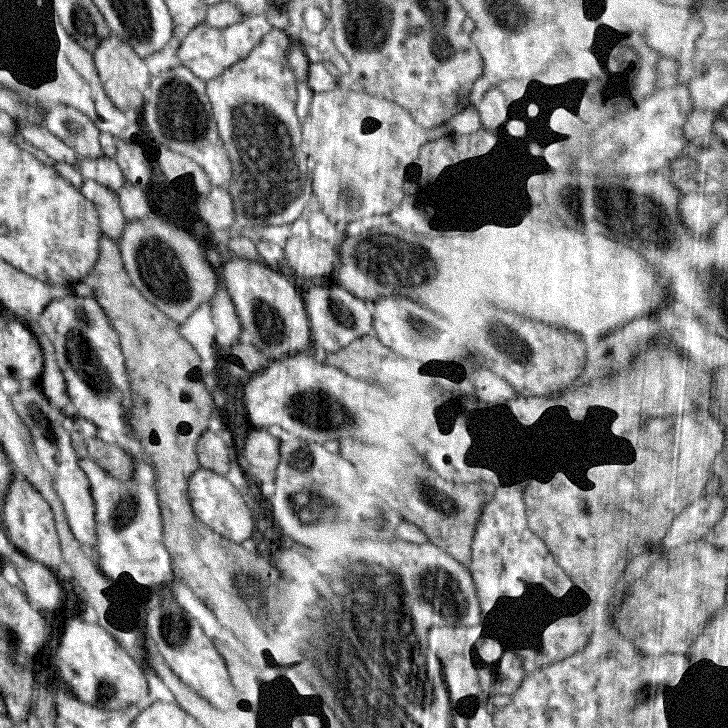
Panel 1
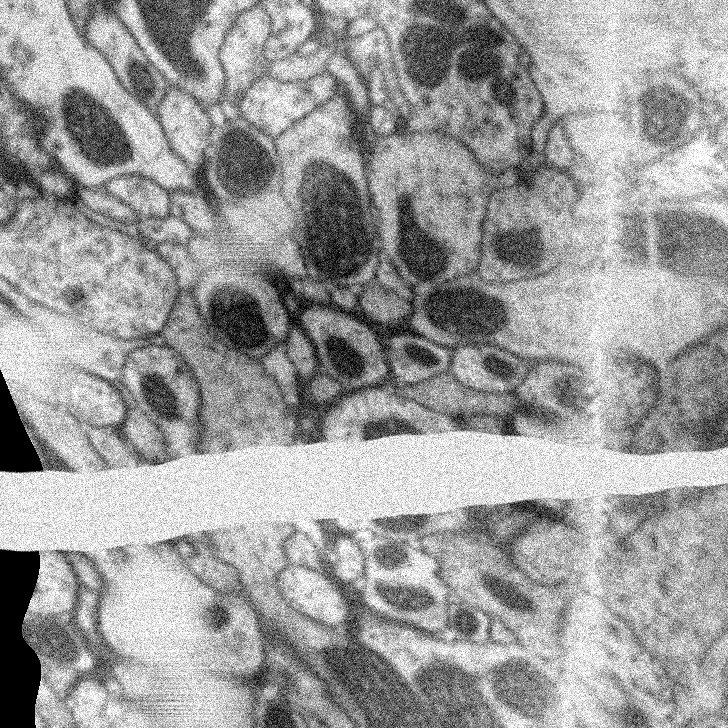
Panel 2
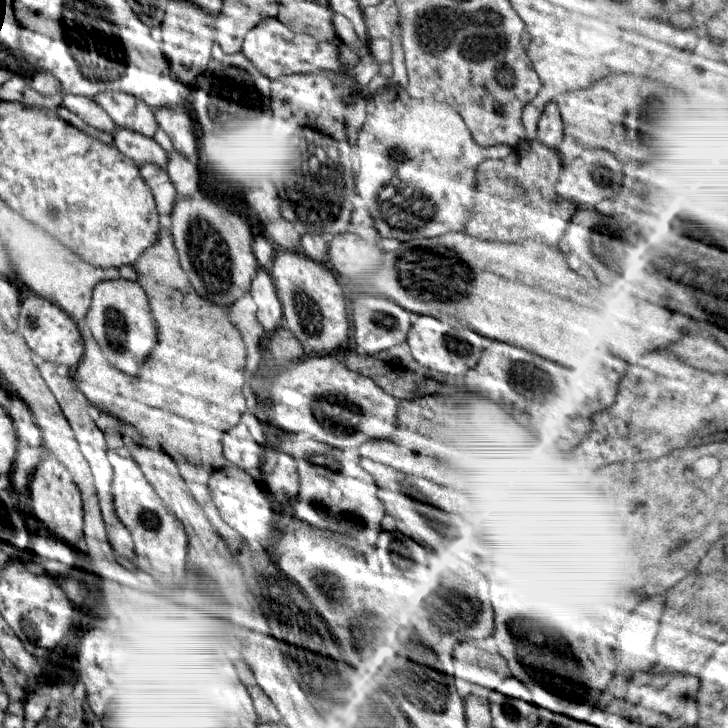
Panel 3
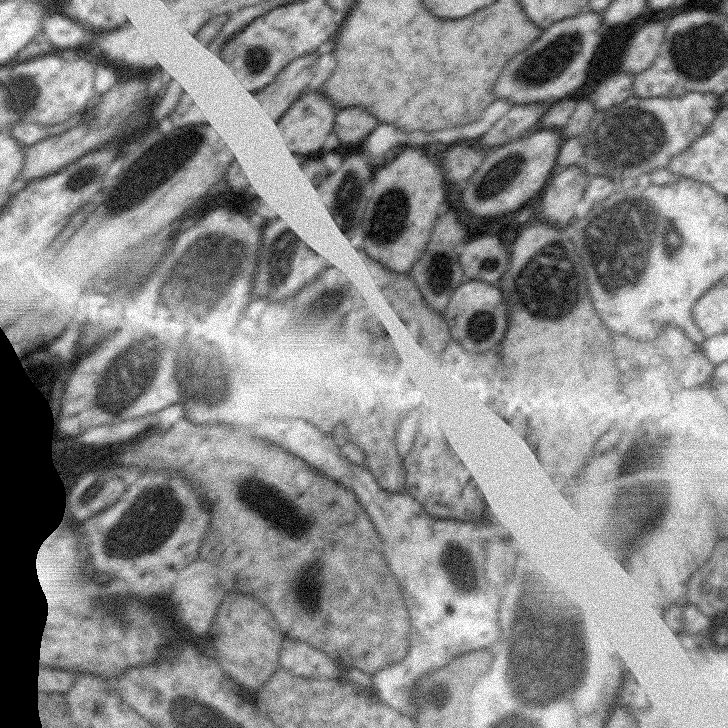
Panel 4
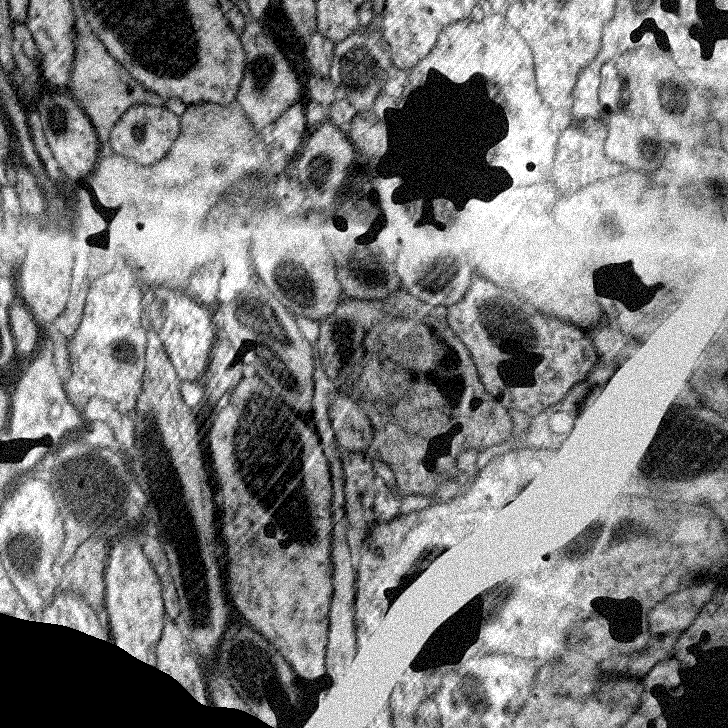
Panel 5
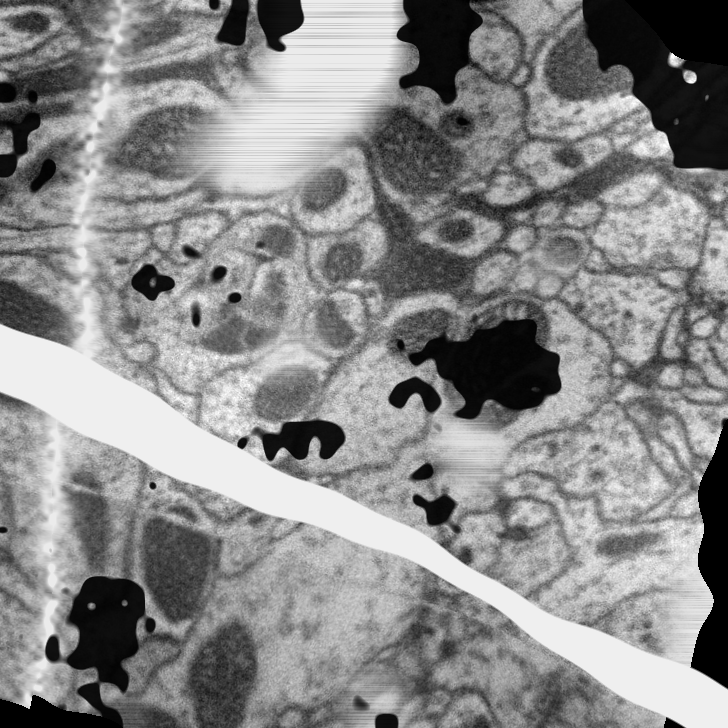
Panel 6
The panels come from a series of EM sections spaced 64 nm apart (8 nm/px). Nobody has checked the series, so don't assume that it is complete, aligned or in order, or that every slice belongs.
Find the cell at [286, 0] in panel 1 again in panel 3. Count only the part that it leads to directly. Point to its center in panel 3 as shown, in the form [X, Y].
[381, 20]

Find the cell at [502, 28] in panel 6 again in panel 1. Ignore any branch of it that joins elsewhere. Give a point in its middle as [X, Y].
[128, 523]

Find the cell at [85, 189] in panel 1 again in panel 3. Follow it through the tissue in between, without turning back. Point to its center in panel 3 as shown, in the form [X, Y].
[156, 178]

